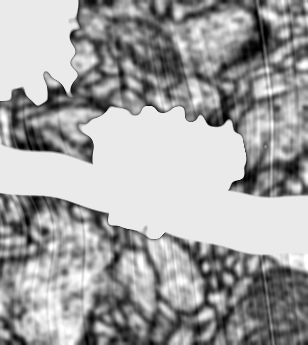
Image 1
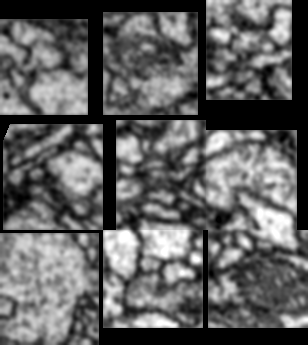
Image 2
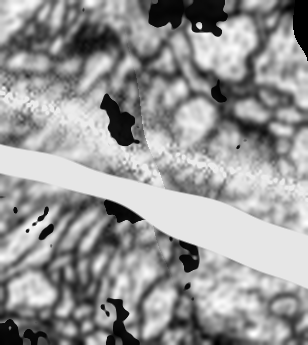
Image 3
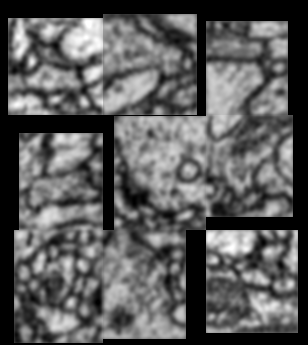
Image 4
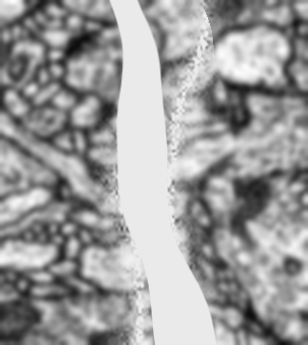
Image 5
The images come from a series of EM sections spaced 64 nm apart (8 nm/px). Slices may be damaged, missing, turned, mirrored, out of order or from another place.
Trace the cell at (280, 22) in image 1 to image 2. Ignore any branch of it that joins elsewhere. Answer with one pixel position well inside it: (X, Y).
(220, 36)

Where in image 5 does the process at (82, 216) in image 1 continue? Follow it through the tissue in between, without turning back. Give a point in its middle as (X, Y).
(199, 213)

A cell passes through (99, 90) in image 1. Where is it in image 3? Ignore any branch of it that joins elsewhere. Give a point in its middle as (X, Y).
(168, 61)

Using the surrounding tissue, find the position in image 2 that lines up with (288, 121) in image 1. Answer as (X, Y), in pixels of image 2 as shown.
(244, 181)

